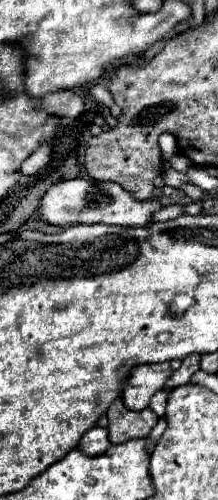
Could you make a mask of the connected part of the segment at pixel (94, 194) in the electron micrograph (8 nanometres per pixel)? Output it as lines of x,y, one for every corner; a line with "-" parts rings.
70,179
52,185
40,201
38,213
48,219
52,225
122,225
122,227
148,227
152,223
152,215
162,207
158,199
138,201
132,199
128,191
114,182
99,182
93,179

